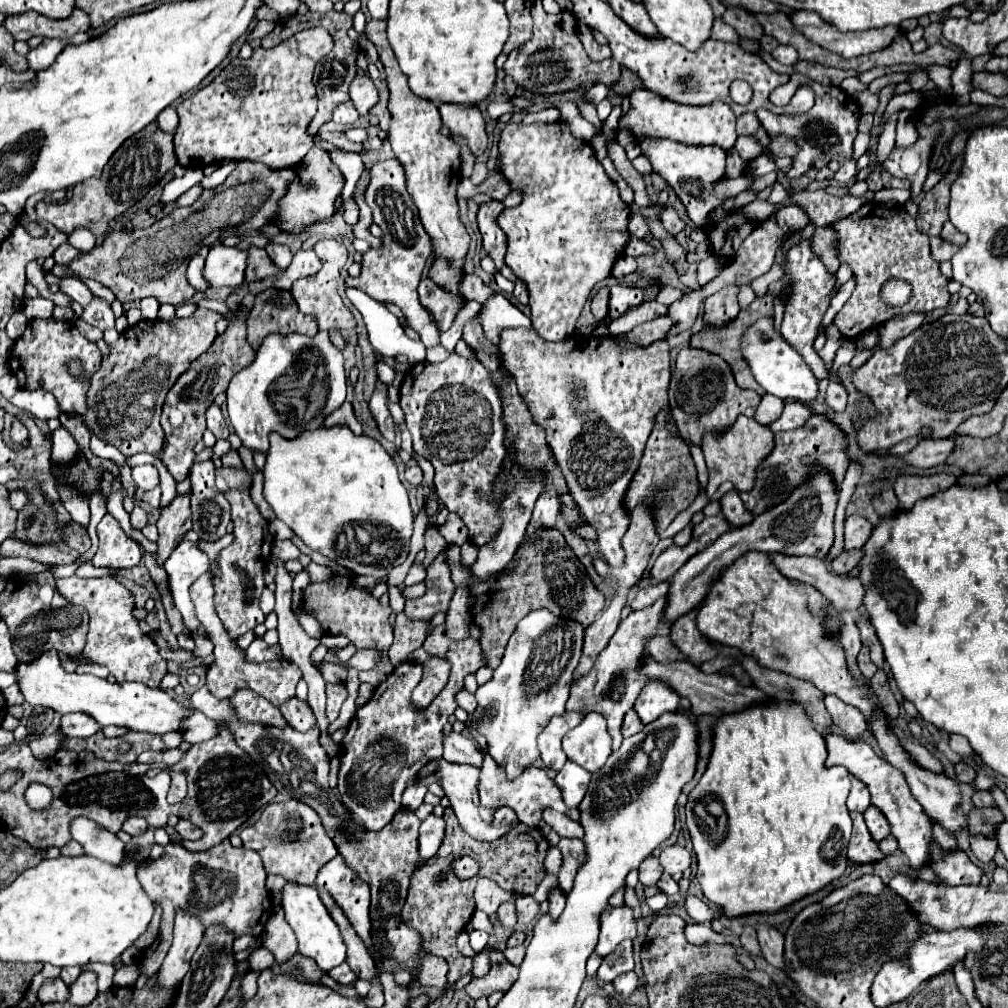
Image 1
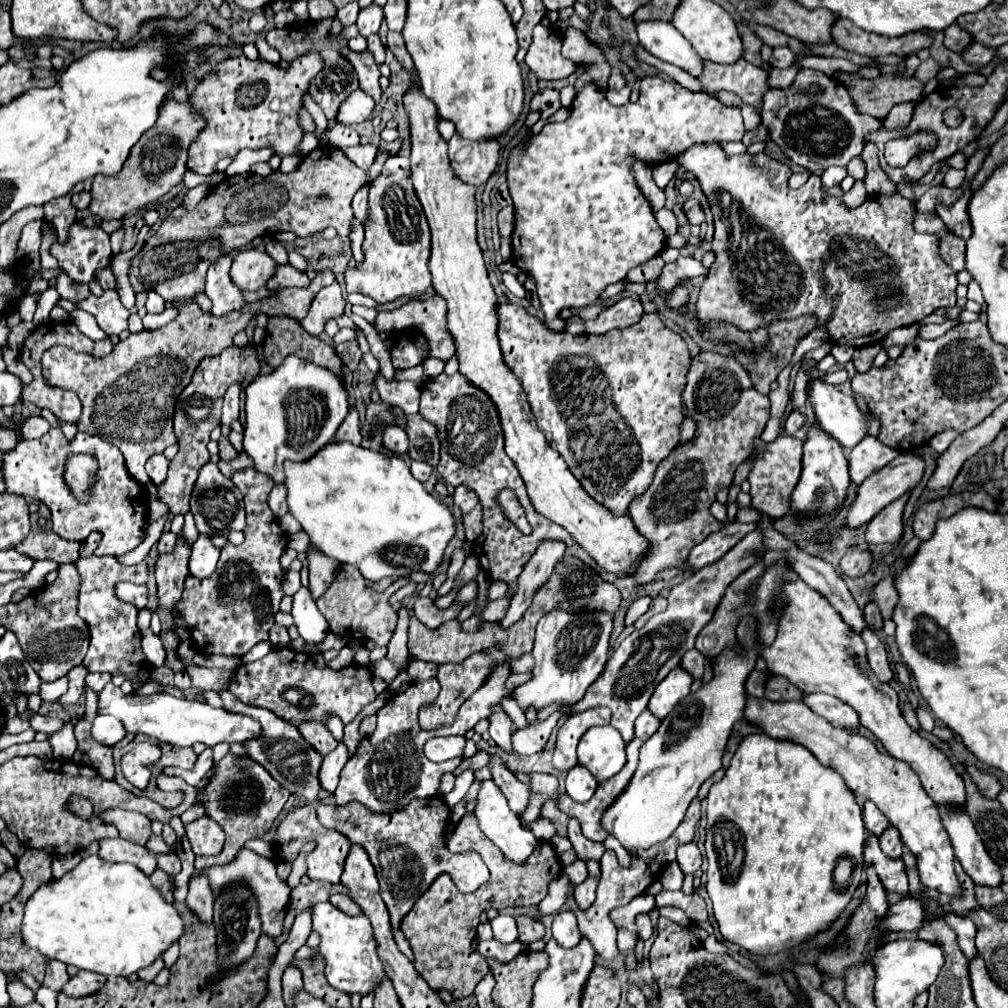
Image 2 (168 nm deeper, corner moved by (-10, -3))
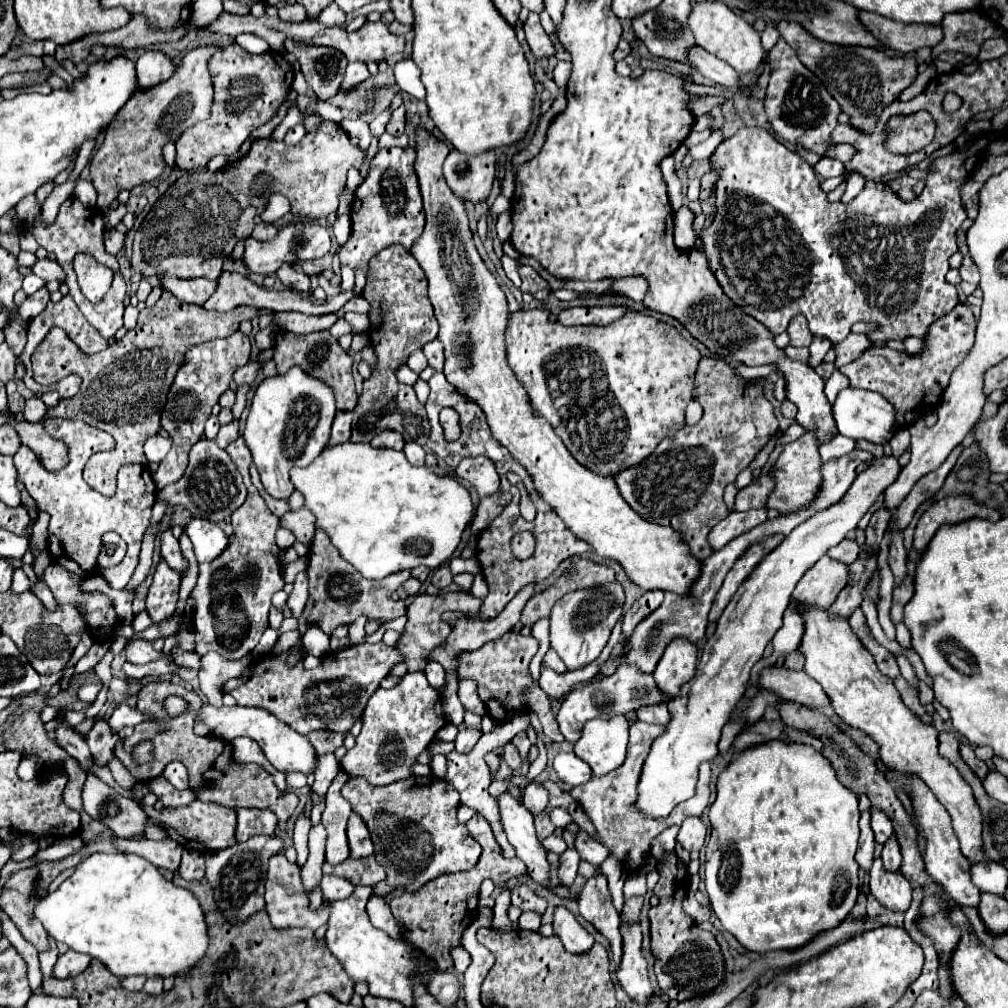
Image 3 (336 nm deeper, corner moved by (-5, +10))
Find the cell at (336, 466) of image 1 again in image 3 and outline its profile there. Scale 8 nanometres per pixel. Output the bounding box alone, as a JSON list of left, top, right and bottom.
[290,441,476,579]

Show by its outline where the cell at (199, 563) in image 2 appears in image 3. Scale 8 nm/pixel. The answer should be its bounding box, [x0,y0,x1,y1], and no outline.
[186,517,230,563]

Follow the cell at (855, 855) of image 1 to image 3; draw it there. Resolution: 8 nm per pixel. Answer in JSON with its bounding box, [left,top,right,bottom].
[870,859,912,913]

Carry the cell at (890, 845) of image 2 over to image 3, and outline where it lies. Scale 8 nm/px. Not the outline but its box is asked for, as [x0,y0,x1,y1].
[882,839,902,873]

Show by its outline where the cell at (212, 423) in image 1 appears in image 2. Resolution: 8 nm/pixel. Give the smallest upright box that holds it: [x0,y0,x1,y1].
[221,386,241,426]

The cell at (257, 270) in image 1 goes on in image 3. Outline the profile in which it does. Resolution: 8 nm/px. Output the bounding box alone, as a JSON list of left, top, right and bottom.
[276,265,310,293]

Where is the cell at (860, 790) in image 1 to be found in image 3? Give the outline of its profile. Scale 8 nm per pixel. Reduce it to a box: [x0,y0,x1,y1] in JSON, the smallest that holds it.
[872,809,894,845]

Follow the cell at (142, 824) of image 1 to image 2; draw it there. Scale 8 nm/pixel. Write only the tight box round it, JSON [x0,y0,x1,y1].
[103,810,151,844]

